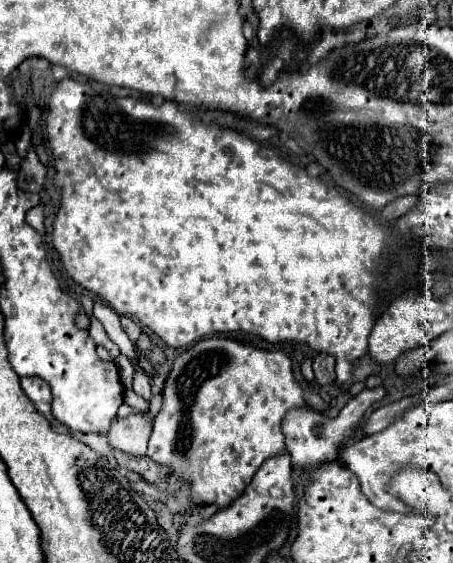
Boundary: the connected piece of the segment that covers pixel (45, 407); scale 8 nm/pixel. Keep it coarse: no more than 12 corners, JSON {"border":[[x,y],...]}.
{"border":[[21,377],[21,387],[49,421],[51,389],[39,377]]}

